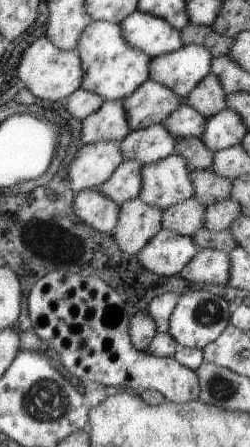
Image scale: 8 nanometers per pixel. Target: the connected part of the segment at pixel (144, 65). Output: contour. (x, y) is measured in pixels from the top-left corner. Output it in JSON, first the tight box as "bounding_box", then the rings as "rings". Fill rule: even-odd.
{"bounding_box":[76,20,153,100],"rings":[[[93,20],[79,38],[76,50],[82,58],[84,73],[79,88],[100,95],[104,100],[124,99],[150,79],[150,61],[153,58],[133,49],[123,40],[119,24]]]}

